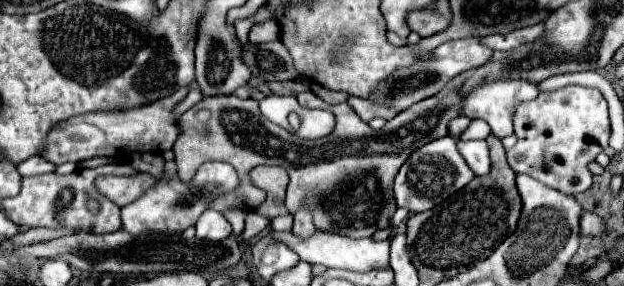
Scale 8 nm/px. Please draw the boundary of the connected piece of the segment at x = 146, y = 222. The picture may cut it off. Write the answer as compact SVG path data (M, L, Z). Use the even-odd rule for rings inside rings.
M166 161L164 173L166 177L156 181L156 187L150 187L150 191L146 191L140 199L122 209L122 229L126 229L130 235L142 235L146 231L182 233L184 229L196 223L196 219L208 207L208 201L212 201L212 197L218 197L238 187L238 175L228 163L204 163L192 183L182 183L178 179L174 161Z

